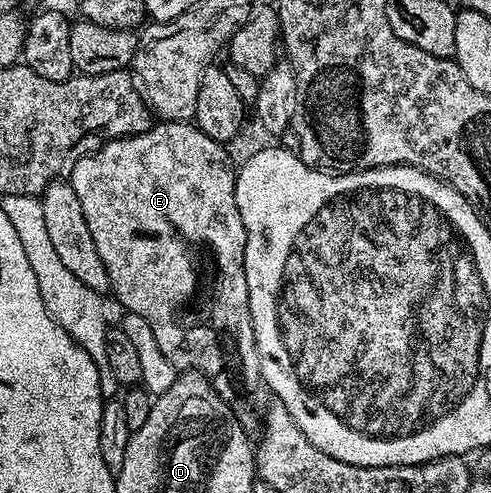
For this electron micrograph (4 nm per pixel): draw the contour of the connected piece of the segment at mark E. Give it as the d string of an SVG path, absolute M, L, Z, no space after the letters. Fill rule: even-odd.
M162 120L150 125L144 132L133 134L130 138L114 138L110 142L105 142L95 154L84 156L70 169L68 181L76 192L76 197L80 199L80 208L84 208L84 220L88 220L88 232L92 232L96 252L100 252L100 260L104 260L104 268L108 268L109 293L118 297L123 311L148 320L148 328L152 328L156 344L160 344L160 352L168 356L180 354L188 357L188 360L181 362L181 369L198 370L205 375L217 394L233 405L234 414L238 417L238 423L244 428L244 432L254 436L262 429L264 407L268 398L264 393L262 369L258 363L258 349L251 324L251 306L248 304L247 277L244 276L242 253L246 251L246 229L240 216L240 208L236 208L234 187L236 170L233 165L230 167L230 158L226 155L226 150L227 147L223 143L212 140L212 136L204 136L204 132L200 132L200 128L193 121ZM198 246L210 246L210 250L198 250Z

